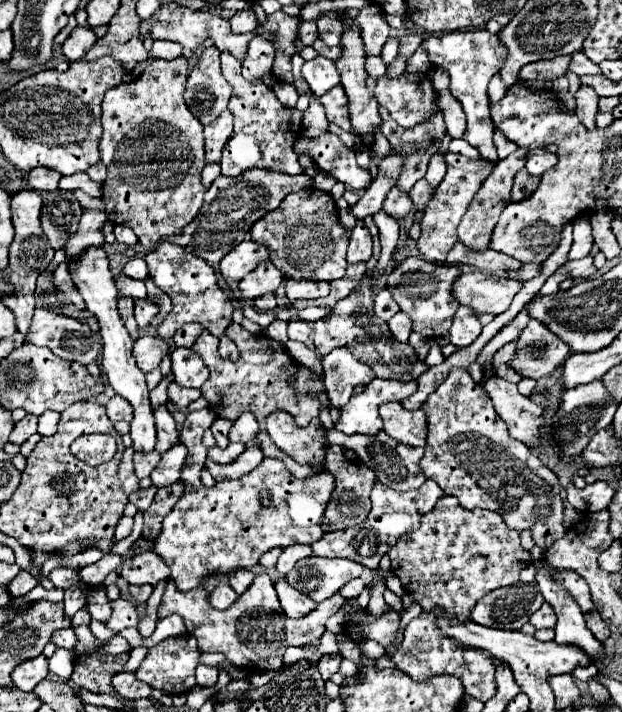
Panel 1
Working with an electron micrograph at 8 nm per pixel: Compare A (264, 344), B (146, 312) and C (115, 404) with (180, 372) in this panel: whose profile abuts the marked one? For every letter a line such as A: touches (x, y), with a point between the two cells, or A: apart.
A: touches (204, 364)
B: apart
C: apart

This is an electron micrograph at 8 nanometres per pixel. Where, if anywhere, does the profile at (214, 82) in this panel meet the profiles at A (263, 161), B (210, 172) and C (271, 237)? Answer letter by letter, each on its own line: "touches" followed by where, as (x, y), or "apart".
A: touches (225, 79)
B: apart
C: apart

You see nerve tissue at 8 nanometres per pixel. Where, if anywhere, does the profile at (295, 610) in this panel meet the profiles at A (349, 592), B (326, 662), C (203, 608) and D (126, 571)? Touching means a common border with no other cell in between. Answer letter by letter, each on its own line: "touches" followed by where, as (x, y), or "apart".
A: apart
B: apart
C: touches (301, 616)
D: apart

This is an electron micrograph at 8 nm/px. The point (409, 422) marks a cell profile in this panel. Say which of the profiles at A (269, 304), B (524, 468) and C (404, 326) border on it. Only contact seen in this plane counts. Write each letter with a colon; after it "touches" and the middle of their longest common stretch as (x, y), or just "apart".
A: apart
B: touches (427, 426)
C: apart

